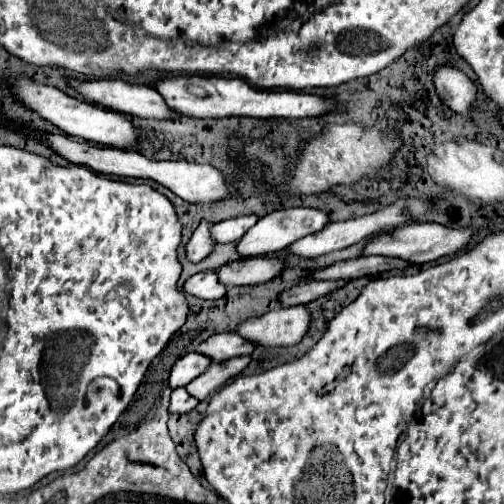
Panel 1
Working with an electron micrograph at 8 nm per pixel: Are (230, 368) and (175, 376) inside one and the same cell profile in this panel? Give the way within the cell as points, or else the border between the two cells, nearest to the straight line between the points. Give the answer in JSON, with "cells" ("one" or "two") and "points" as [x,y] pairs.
{"cells":"two","points":[[185,387],[189,385],[191,380],[195,380],[197,376],[203,374],[211,363]]}

